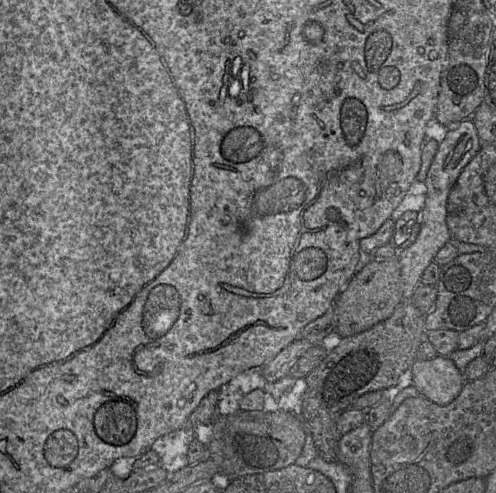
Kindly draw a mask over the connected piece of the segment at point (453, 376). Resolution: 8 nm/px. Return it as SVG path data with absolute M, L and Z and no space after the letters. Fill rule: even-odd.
M448 356L430 360L416 360L411 366L412 386L420 396L445 406L454 401L462 391L466 378Z

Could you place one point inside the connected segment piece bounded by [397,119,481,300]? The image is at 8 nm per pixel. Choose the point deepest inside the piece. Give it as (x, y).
(461, 143)

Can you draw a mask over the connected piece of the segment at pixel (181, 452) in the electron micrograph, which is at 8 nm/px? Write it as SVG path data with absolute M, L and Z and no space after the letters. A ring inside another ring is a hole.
M212 422L188 427L186 423L178 430L174 430L157 438L151 446L160 458L160 466L167 473L175 473L189 465L187 453L191 442L198 439L208 445L212 436Z

